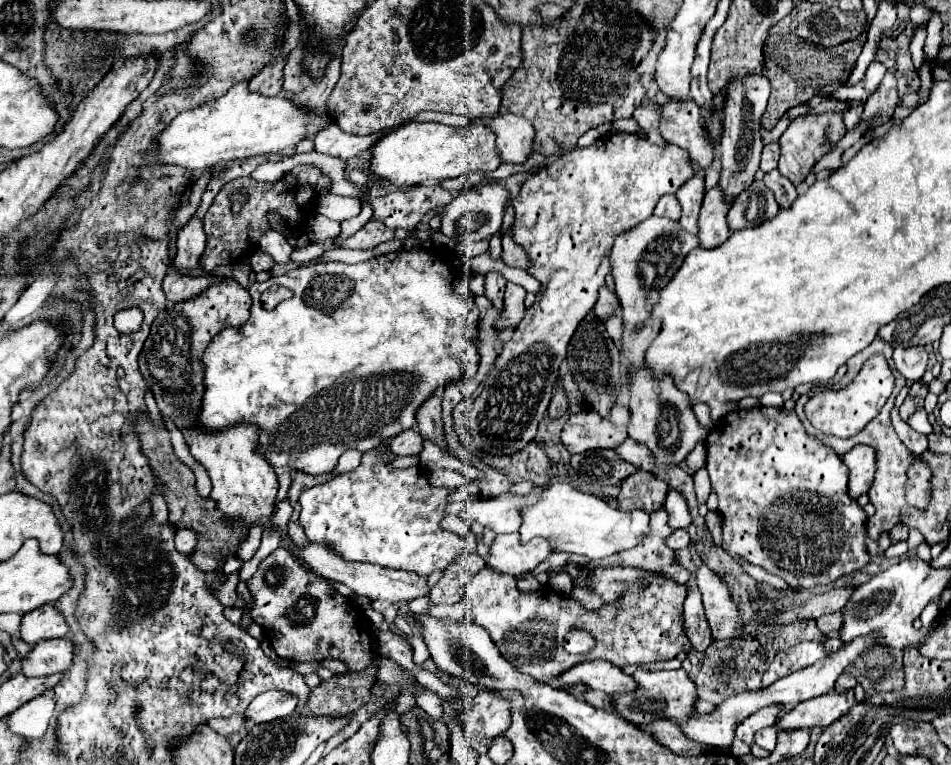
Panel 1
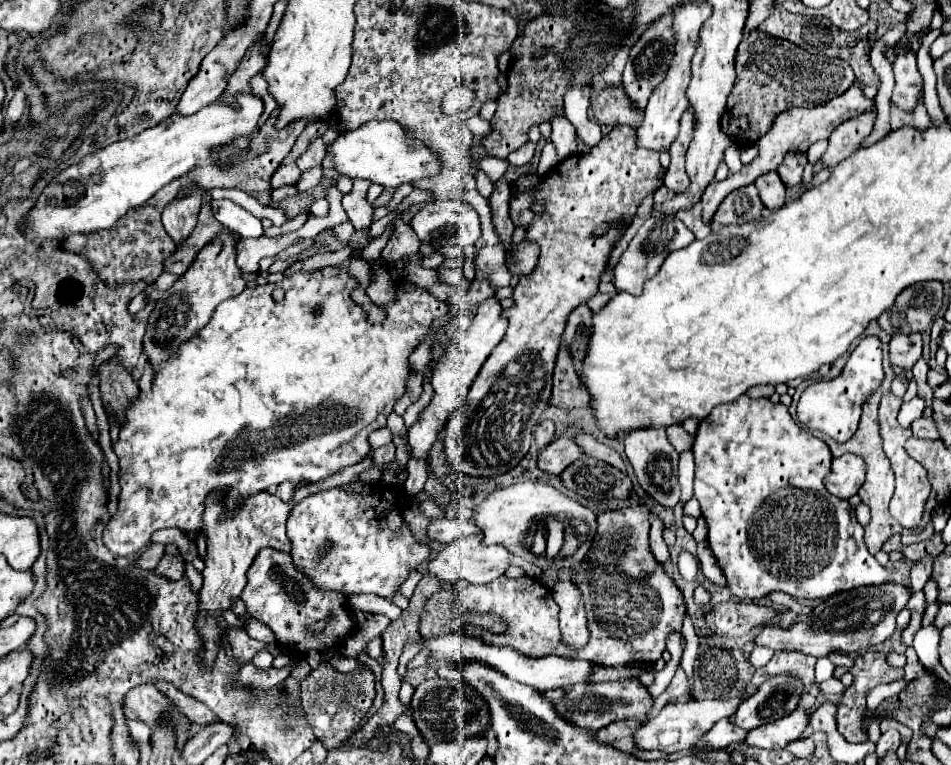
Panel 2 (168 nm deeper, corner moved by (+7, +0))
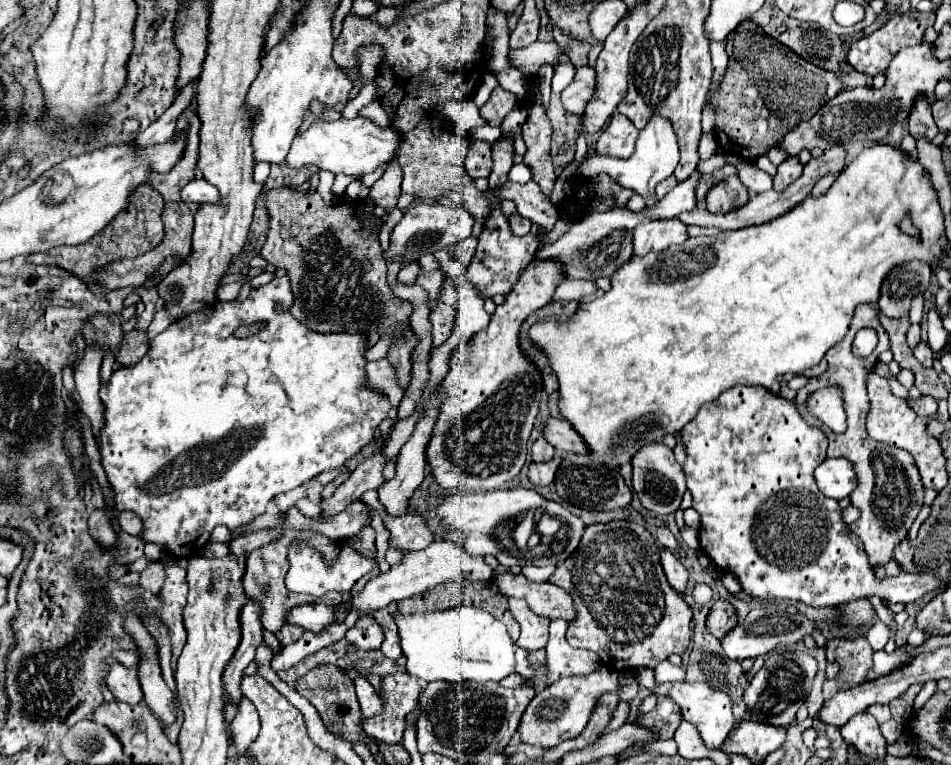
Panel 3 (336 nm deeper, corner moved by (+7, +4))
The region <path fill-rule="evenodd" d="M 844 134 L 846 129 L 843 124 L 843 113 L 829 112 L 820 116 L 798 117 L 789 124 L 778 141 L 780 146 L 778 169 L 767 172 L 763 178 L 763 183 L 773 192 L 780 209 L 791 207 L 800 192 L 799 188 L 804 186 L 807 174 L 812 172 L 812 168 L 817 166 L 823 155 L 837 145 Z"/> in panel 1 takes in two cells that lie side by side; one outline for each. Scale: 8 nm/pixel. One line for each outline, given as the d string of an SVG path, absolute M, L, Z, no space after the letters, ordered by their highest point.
M829 112L826 115L809 115L798 117L785 129L778 144L780 146L780 157L778 170L794 184L796 188L804 186L807 174L817 166L818 160L829 152L841 137L846 134L843 124L843 113Z
M778 169L771 170L764 176L763 183L773 192L780 209L791 207L800 192L799 188L796 188Z

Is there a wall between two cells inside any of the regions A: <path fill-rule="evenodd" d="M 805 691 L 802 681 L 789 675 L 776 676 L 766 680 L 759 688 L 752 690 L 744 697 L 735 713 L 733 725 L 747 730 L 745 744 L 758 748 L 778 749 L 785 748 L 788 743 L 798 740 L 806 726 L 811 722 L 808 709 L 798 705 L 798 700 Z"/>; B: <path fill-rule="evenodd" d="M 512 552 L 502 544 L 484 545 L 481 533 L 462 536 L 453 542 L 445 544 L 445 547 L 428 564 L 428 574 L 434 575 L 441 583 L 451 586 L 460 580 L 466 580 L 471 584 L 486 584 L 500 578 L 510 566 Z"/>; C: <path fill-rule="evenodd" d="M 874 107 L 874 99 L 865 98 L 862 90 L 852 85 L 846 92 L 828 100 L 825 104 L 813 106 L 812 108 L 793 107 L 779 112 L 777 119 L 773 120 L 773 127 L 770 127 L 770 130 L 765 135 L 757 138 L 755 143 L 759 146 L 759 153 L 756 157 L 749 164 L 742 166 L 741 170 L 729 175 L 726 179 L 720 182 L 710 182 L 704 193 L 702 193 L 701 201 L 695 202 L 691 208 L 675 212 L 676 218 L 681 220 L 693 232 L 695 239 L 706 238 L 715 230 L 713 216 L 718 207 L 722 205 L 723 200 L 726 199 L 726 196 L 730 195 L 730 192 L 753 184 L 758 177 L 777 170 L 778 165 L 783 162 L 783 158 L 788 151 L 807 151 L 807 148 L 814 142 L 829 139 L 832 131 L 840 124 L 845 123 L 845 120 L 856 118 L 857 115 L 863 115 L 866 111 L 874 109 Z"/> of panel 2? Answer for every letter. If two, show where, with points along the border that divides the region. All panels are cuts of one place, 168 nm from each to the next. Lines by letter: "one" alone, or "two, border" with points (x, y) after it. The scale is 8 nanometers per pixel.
A: two, border (798, 706), (778, 719), (773, 719), (768, 723), (747, 731)
B: one
C: two, border (701, 201), (701, 218), (713, 226)

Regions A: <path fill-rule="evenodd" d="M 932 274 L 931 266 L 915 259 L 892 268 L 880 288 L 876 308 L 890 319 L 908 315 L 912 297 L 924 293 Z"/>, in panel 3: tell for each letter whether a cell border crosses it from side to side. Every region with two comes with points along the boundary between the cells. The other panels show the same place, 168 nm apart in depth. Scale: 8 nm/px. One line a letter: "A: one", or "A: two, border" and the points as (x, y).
A: one

